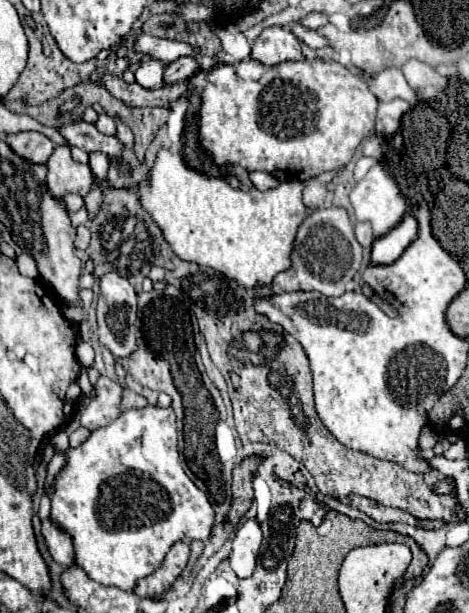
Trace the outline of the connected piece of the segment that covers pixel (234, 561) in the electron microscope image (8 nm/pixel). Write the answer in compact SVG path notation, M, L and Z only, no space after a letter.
M257 518L245 520L235 536L233 536L233 550L231 550L231 568L239 578L247 578L255 570L255 562L261 548L261 528Z

